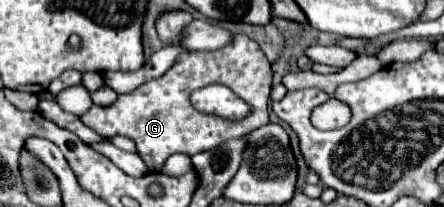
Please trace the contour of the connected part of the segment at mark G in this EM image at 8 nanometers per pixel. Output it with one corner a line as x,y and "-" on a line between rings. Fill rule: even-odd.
236,34
230,46
218,52
188,52
182,54
176,64
166,72
166,76
158,80
150,80
136,88
130,94
118,96
118,102
100,108
92,106
84,116
82,122
98,132
104,138
112,138
116,134
128,136
136,144
136,152
144,160
150,172
160,172
166,158
170,154
182,152
194,156
204,152
206,148
216,148
222,140
230,140
234,136
244,136
264,124
268,124
268,98
272,86
272,68
260,46
244,34
-
208,84
224,84
232,88
242,100
246,100
254,112
238,122
230,124
218,116
206,116
190,104
190,94
194,88
204,88

